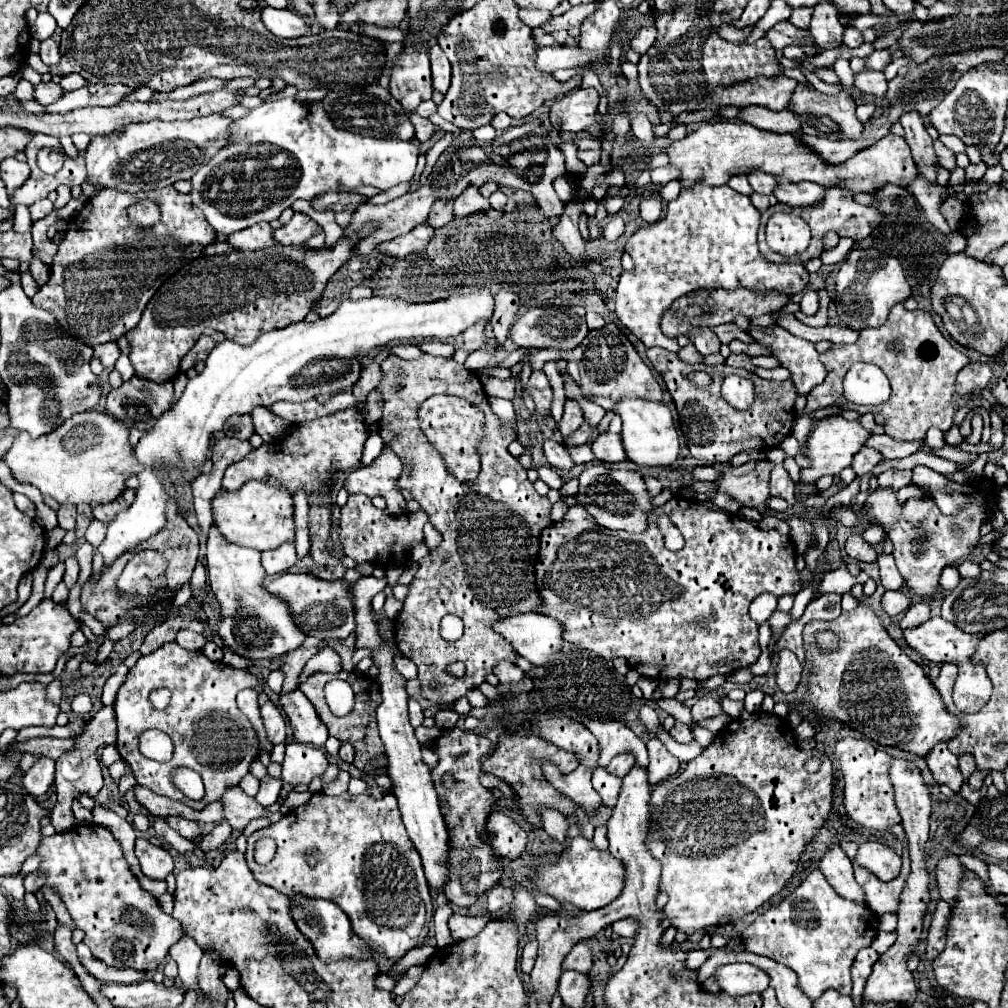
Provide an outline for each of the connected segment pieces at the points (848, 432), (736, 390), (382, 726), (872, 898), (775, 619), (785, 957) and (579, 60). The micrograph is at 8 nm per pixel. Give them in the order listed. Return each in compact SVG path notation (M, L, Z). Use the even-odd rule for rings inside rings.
M839 415L821 419L817 423L817 427L813 429L813 433L809 437L809 443L807 443L807 457L811 459L813 467L801 471L801 481L803 483L815 483L823 475L839 475L845 467L851 465L853 455L867 443L867 439L871 435L873 433L867 431L859 421L847 421Z
M735 377L735 379L725 379L723 381L723 397L727 403L731 403L735 409L749 409L749 405L753 403L755 399L755 393L753 393L753 383L747 381L747 379L741 379L741 377Z
M363 577L355 583L353 587L353 603L355 603L355 619L357 619L357 647L369 647L373 649L373 661L379 665L379 685L381 685L381 695L383 703L377 707L377 723L379 723L379 733L385 743L385 753L389 759L387 775L393 781L393 795L399 801L399 809L403 815L403 823L407 827L407 833L421 855L425 863L425 875L429 885L433 887L435 893L443 893L443 885L449 879L449 869L445 869L445 857L449 853L449 829L443 821L443 815L439 811L439 799L433 789L433 779L431 779L431 769L423 763L421 759L421 745L415 739L413 727L407 717L407 691L403 687L405 679L393 669L393 641L385 641L377 633L377 625L371 621L371 599L385 589L387 577L376 579L375 577Z
M909 853L903 855L903 867L901 875L897 879L893 879L891 883L885 883L877 877L873 877L873 873L869 873L869 869L861 869L859 865L853 865L855 869L855 879L859 881L859 885L865 889L867 893L867 905L877 913L883 915L887 911L897 911L899 905L899 895L903 891L905 879L909 875Z
M775 611L775 613L771 615L771 619L769 619L769 625L771 625L777 633L783 633L789 623L791 623L789 613L779 613L779 611Z
M813 871L777 907L765 911L741 933L747 951L765 955L799 975L801 991L817 999L827 989L843 995L852 991L851 967L861 947L869 947L877 935L877 915L865 905L847 901L835 893L825 875Z
M535 29L533 37L537 41L537 67L545 73L553 73L555 69L567 69L567 67L581 67L593 61L589 53L581 53L581 47L539 47L539 41L543 37L543 29Z

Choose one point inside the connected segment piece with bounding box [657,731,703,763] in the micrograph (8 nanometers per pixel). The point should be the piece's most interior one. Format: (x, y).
(687, 752)

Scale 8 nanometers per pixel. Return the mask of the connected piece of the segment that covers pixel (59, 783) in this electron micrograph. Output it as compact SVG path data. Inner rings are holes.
M101 707L91 721L83 727L81 735L77 735L75 745L71 751L63 753L57 759L57 773L55 773L55 789L57 789L57 803L51 811L51 825L53 827L69 827L69 807L71 801L80 794L95 797L103 787L103 775L101 775L101 763L97 759L97 747L103 743L115 743L117 739L117 719L113 707ZM67 811L67 813L65 813Z

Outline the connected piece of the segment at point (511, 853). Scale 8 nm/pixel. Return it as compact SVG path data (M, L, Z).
M493 813L487 821L493 853L505 859L517 859L525 851L527 833L505 813Z

